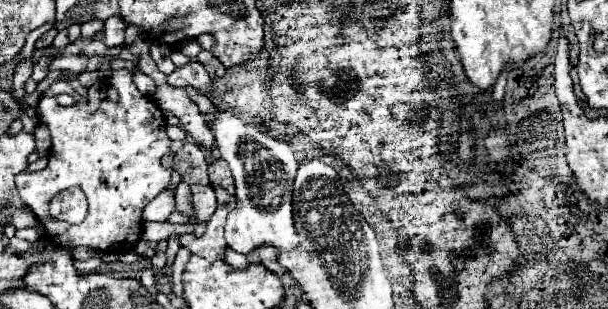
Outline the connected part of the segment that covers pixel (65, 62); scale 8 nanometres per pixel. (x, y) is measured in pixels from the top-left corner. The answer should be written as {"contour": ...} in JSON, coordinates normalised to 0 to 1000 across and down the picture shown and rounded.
{"contour":[[[110,178],[110,184],[97,184],[84,204],[84,230],[87,223],[104,223],[104,230],[123,230],[133,236],[143,217],[143,184],[137,178]]]}

